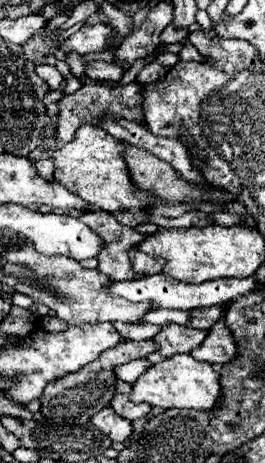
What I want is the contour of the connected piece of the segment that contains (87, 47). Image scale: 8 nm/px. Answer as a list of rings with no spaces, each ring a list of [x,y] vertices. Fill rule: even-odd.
[[[96,24],[96,26],[82,26],[78,32],[74,32],[68,40],[64,40],[64,44],[60,46],[60,50],[64,54],[70,52],[78,52],[78,54],[92,54],[92,52],[100,52],[102,48],[108,46],[108,40],[112,36],[112,28],[106,24]]]

